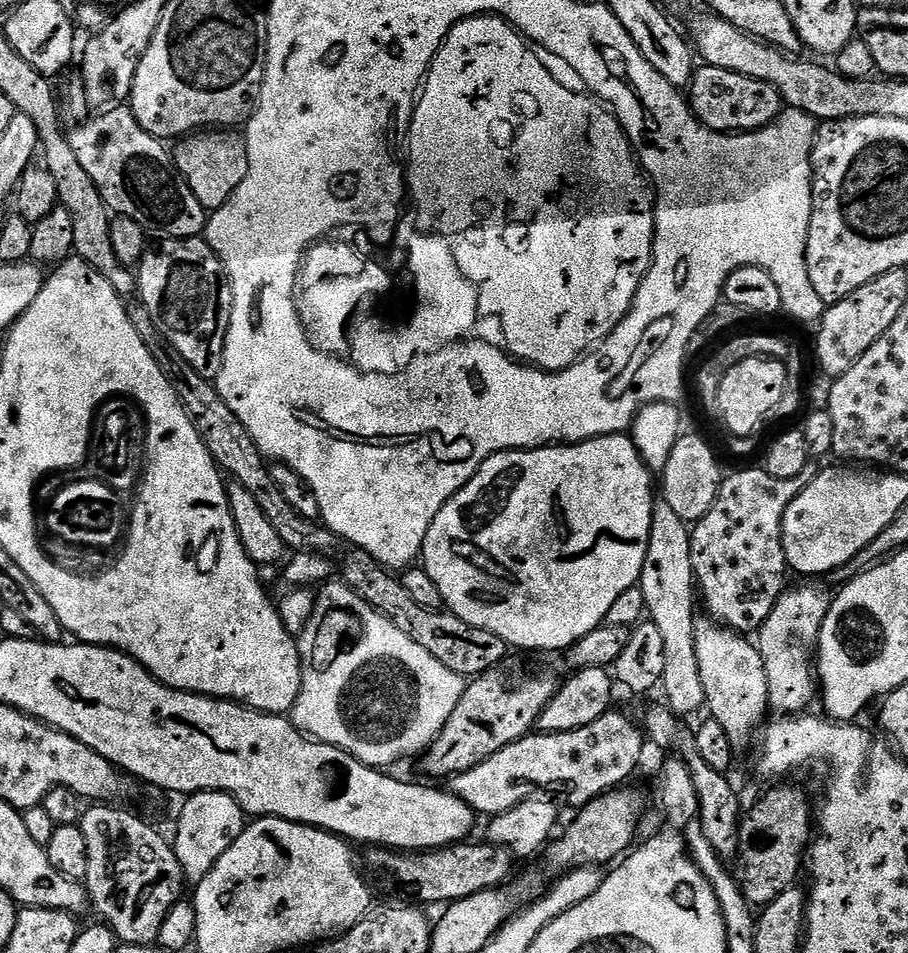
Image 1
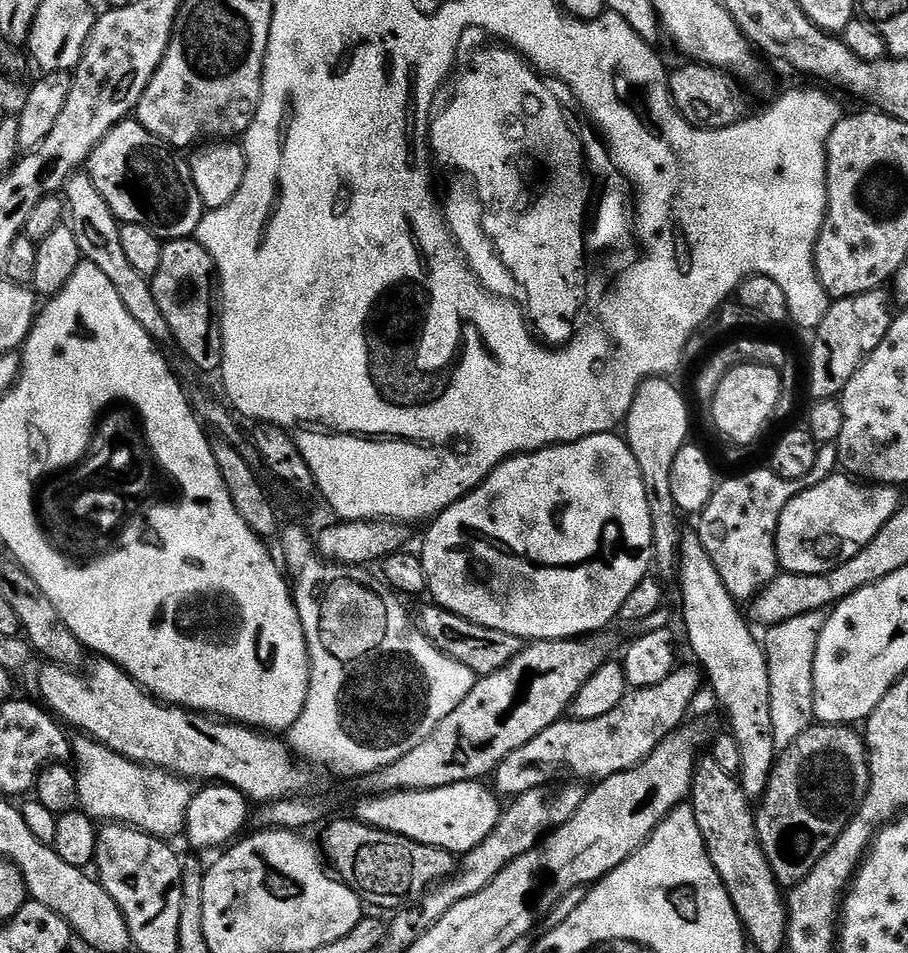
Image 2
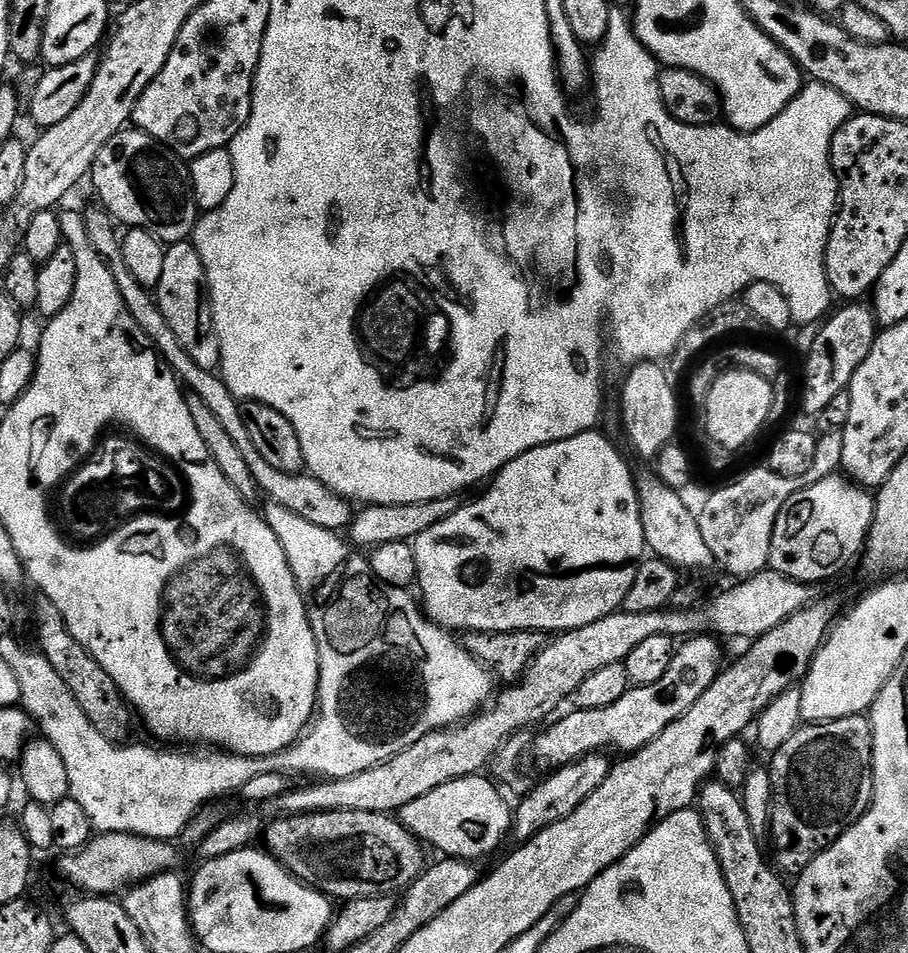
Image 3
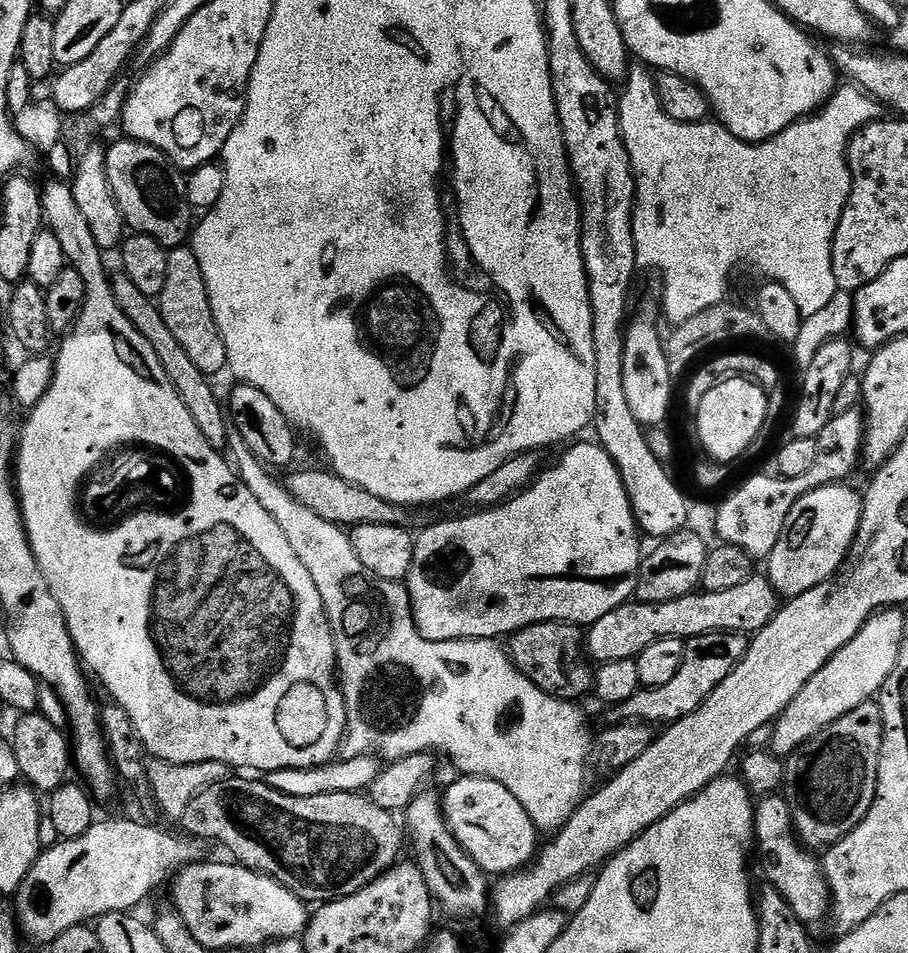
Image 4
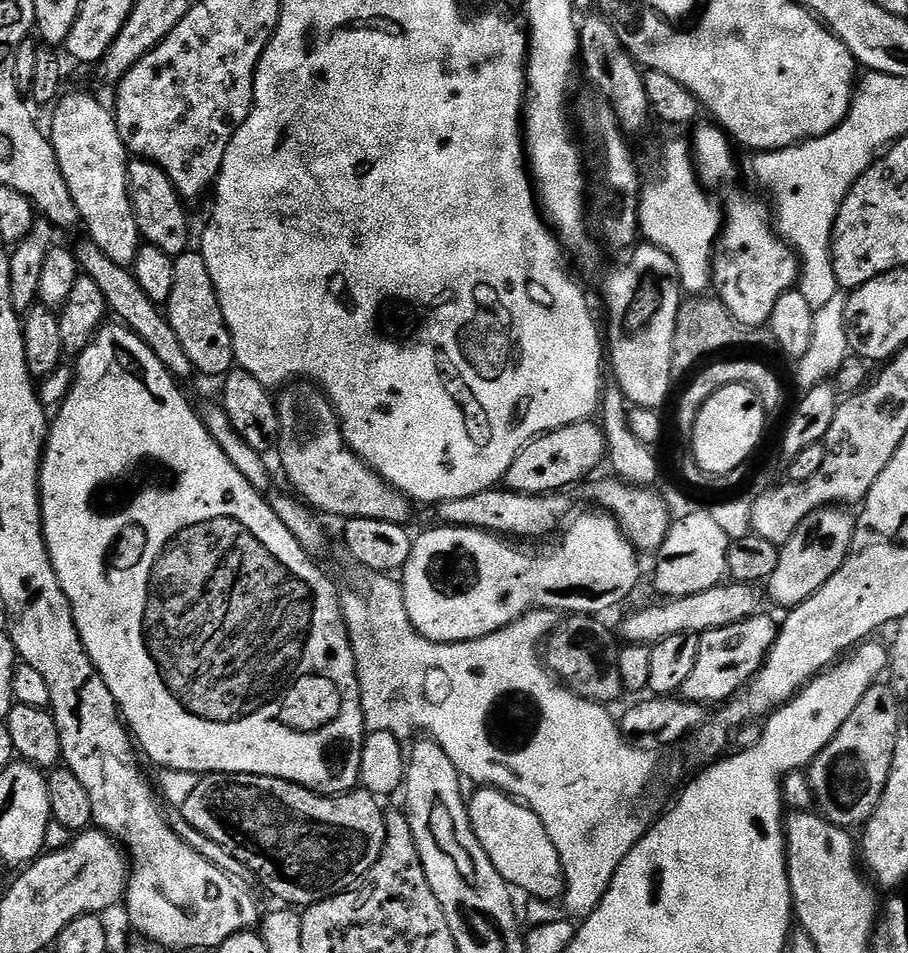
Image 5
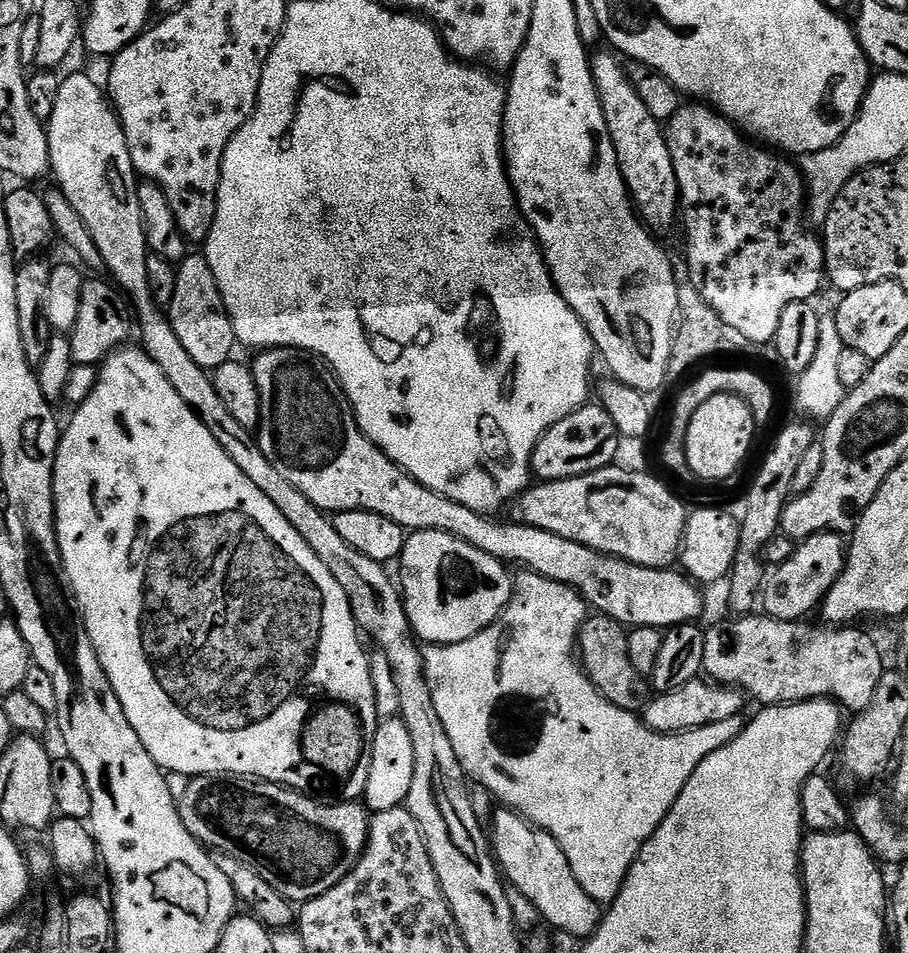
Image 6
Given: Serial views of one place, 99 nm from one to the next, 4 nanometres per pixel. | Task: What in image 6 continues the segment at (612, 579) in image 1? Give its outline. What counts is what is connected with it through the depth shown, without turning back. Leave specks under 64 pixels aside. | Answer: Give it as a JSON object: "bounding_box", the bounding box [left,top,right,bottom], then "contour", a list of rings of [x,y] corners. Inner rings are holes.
{"bounding_box":[398,532,514,646],"contour":[[[445,532],[411,533],[404,541],[398,564],[399,567],[404,567],[402,595],[412,631],[421,641],[428,640],[424,642],[432,646],[457,644],[466,642],[466,638],[474,638],[474,634],[486,630],[504,613],[504,608],[512,597],[514,576],[513,573],[508,573],[511,571],[504,561],[490,554],[482,554],[482,550],[474,550],[470,542],[462,542]]]}

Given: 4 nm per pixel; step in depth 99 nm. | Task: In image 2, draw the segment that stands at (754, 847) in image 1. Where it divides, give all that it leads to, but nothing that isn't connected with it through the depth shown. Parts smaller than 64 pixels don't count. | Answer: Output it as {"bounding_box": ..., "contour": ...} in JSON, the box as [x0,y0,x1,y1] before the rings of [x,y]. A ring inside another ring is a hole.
{"bounding_box":[755,723,872,889],"contour":[[[813,723],[788,749],[779,753],[772,767],[770,782],[755,809],[756,833],[766,862],[770,864],[781,889],[794,887],[806,878],[806,874],[810,874],[810,870],[814,870],[818,858],[829,852],[834,842],[838,842],[849,820],[856,815],[860,803],[866,798],[872,777],[868,769],[868,746],[865,737],[861,733],[859,736],[856,731],[855,727],[846,724]]]}

